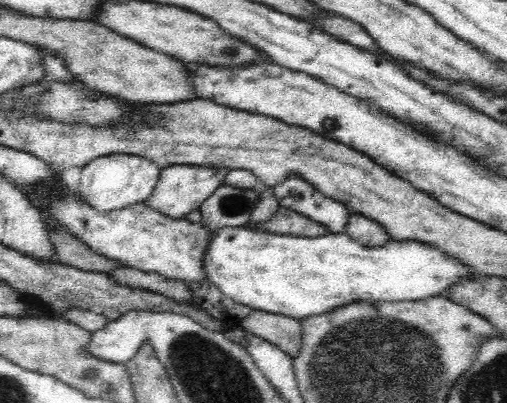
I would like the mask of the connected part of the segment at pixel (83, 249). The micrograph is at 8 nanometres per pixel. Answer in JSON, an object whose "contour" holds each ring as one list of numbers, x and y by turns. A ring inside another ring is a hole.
{"contour":[[67,230,50,231,49,241,55,245,54,260,77,270,111,275,111,272,126,267,119,261,95,252,95,249,91,249,87,243,79,237,69,234]]}

